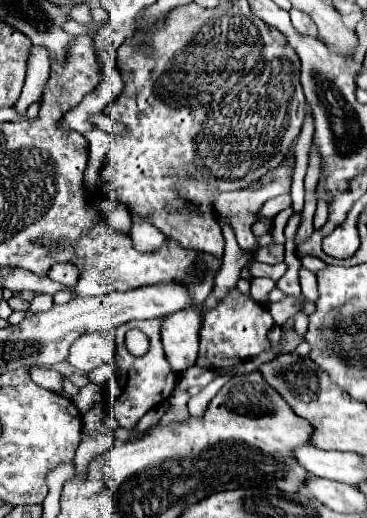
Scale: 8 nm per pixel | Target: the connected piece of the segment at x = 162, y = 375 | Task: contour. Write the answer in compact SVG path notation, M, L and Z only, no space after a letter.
M162 317L152 320L133 320L115 328L113 332L117 344L113 366L117 371L116 378L110 380L109 384L114 383L112 385L115 388L108 388L108 382L106 388L108 395L111 396L110 399L113 399L110 414L119 422L121 428L127 430L135 428L147 410L169 398L175 389L177 376L167 362L159 336L162 320Z

